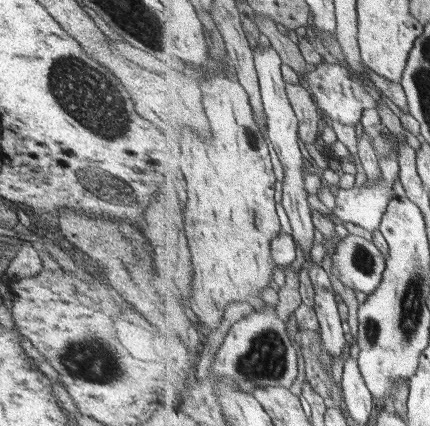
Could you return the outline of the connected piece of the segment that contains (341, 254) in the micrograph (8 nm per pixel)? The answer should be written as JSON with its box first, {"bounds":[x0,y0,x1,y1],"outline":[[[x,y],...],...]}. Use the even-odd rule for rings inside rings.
{"bounds":[331,234,385,295],"outline":[[[349,234],[331,255],[332,273],[347,288],[371,295],[385,274],[385,254],[373,241]]]}

